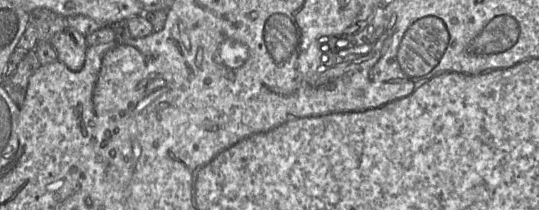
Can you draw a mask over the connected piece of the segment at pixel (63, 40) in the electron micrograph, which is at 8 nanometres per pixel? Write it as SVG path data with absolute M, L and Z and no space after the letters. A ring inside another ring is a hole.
M66 28L57 33L50 43L57 52L57 60L70 70L79 72L84 67L88 44L85 36L79 31Z

